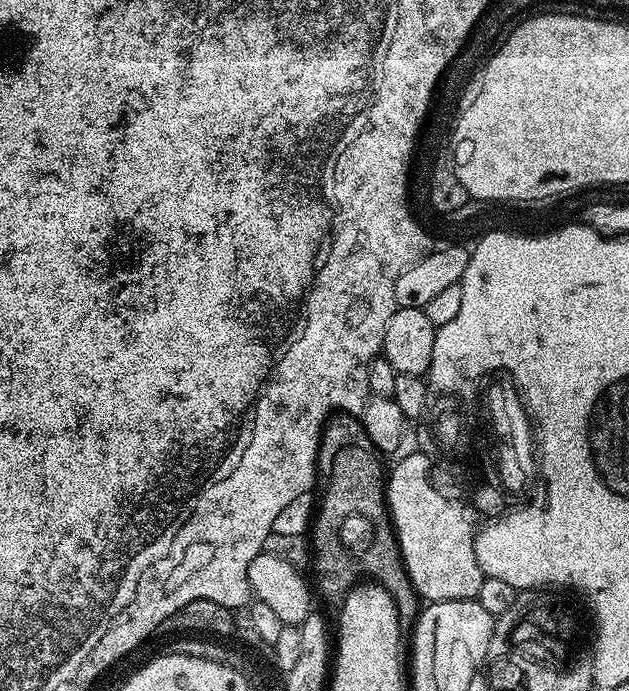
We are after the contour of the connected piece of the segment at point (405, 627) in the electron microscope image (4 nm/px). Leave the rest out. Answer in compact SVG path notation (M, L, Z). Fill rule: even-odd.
M360 449L344 452L336 464L335 473L339 480L335 484L326 484L324 501L319 501L318 511L314 516L314 523L310 529L311 555L316 566L316 584L320 592L328 600L343 601L351 588L358 583L356 572L372 572L371 579L380 584L390 593L392 601L400 615L401 633L408 634L415 629L417 619L422 611L421 597L416 595L416 587L408 576L404 567L404 558L400 555L400 542L396 538L396 530L392 527L392 518L386 503L386 468L380 463L381 457L370 456Z

